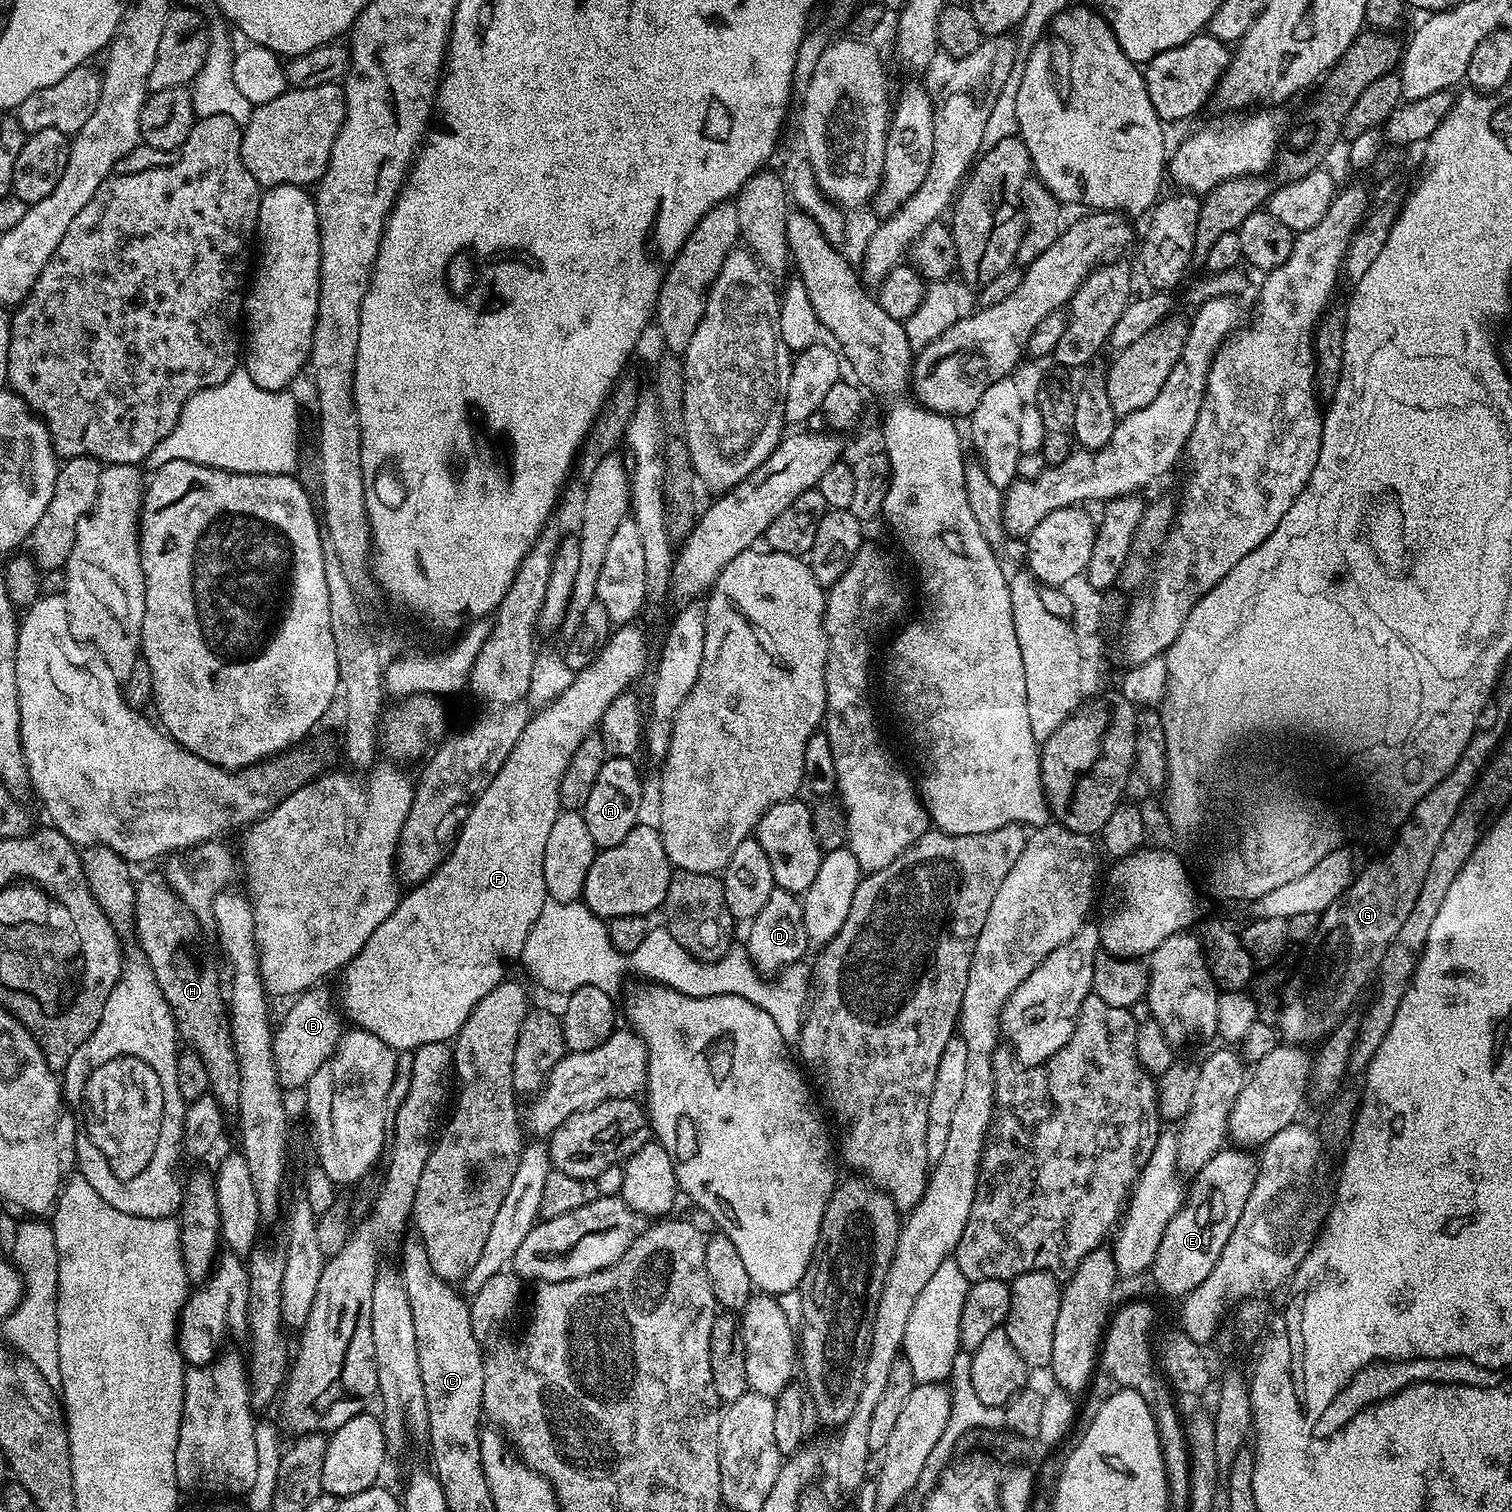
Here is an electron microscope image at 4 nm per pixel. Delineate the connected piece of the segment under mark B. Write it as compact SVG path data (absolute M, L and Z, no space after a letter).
M313 985L307 991L299 993L294 1004L277 1025L272 1037L272 1049L281 1087L303 1087L324 1063L333 1057L336 1045L343 1035L341 1015L334 1003L334 996L324 988L325 985Z

